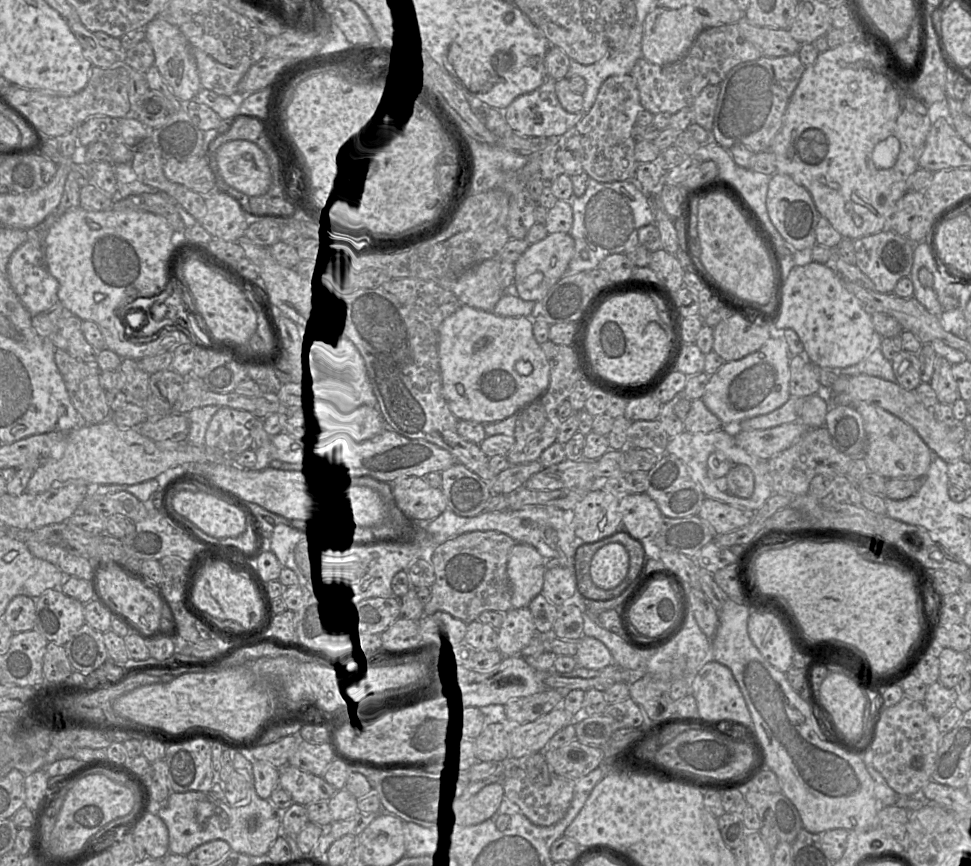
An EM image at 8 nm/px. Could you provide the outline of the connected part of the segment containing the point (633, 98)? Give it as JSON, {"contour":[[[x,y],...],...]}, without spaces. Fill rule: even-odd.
{"contour":[[[630,74],[608,77],[599,88],[589,112],[540,153],[541,178],[547,184],[562,174],[574,176],[585,172],[599,182],[633,179],[637,161],[634,156],[636,141],[631,136],[631,129],[641,109],[636,80]]]}

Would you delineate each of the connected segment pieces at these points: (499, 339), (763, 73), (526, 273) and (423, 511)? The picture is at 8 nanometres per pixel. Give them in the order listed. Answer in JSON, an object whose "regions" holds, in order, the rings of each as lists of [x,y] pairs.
{"regions":[[[[462,305],[439,328],[442,392],[458,420],[481,424],[517,415],[548,388],[550,366],[533,334],[531,317],[499,316]]],[[[797,54],[761,56],[732,68],[719,83],[720,92],[710,130],[711,140],[725,149],[742,144],[754,153],[769,150],[783,125],[789,100],[805,68]]],[[[569,233],[548,234],[543,240],[531,244],[515,262],[515,277],[506,289],[506,294],[517,296],[525,301],[538,302],[566,274],[568,265],[575,253],[575,241]]],[[[406,477],[391,484],[393,499],[406,517],[426,524],[447,509],[440,488],[430,486],[422,477]]]]}

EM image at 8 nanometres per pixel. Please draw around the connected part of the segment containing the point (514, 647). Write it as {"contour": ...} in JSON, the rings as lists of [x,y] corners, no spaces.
{"contour":[[[511,608],[497,629],[497,650],[506,656],[520,656],[522,649],[535,636],[536,628],[530,610]]]}

